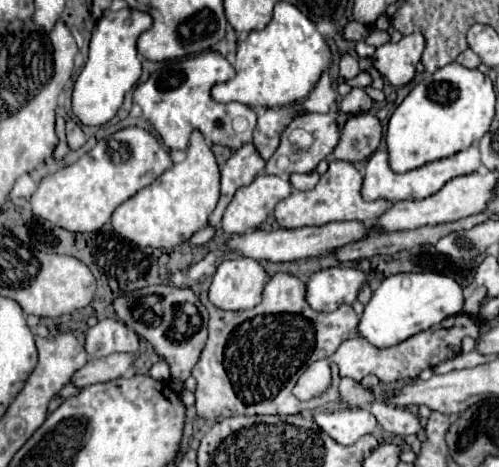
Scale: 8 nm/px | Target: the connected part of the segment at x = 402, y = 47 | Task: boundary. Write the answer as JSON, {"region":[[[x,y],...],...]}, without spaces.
{"region":[[[413,33],[403,37],[399,43],[387,43],[377,47],[373,63],[377,71],[387,77],[395,87],[407,85],[415,77],[415,67],[425,49],[425,37]]]}

